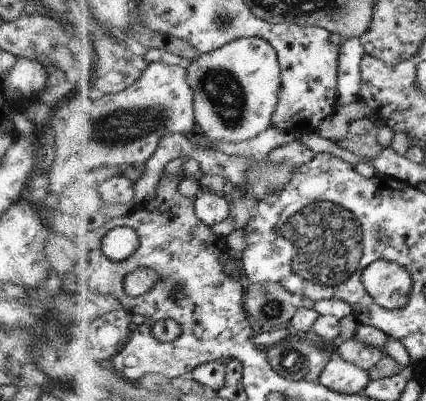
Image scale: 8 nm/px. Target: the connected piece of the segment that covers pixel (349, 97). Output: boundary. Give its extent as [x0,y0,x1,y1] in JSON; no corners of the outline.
[337,37,365,105]

